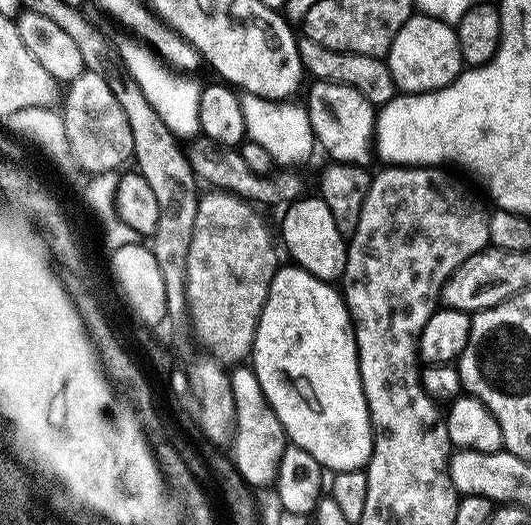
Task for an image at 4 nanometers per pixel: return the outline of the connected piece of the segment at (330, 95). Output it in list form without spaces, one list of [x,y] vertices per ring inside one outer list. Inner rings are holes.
[[[314,81],[304,108],[310,115],[314,140],[330,156],[329,160],[343,165],[369,166],[372,142],[376,137],[376,109],[352,87],[327,81]]]

